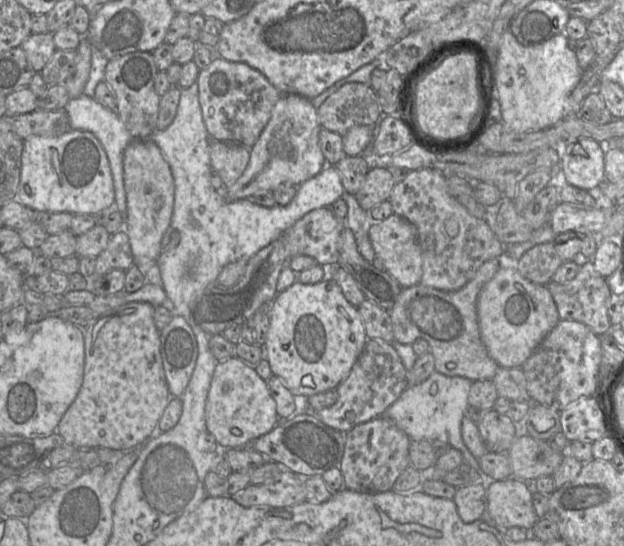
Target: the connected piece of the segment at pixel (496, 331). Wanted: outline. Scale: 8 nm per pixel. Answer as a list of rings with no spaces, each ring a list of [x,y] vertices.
[[[502,266],[484,285],[477,300],[477,313],[481,339],[501,368],[520,368],[560,321],[547,285],[525,279],[516,266]]]

